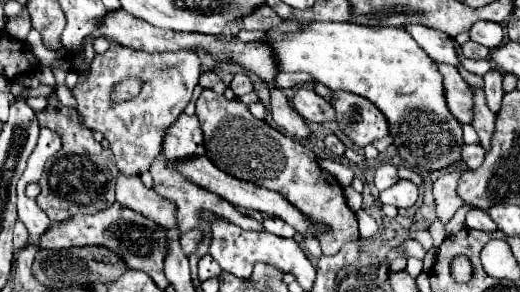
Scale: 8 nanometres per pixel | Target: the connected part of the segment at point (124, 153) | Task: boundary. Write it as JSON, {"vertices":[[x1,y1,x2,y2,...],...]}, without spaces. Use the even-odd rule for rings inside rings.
{"vertices":[[112,43,106,53,94,57,88,77,78,81,72,95,78,101,78,113,84,115,86,127,100,131,108,139,118,171,122,175,142,175,162,153,162,139,170,129,170,123,174,123,190,103,200,73,202,69,196,51,144,53],[126,77,138,77,142,89,130,101,116,103,112,101,112,91]]}

